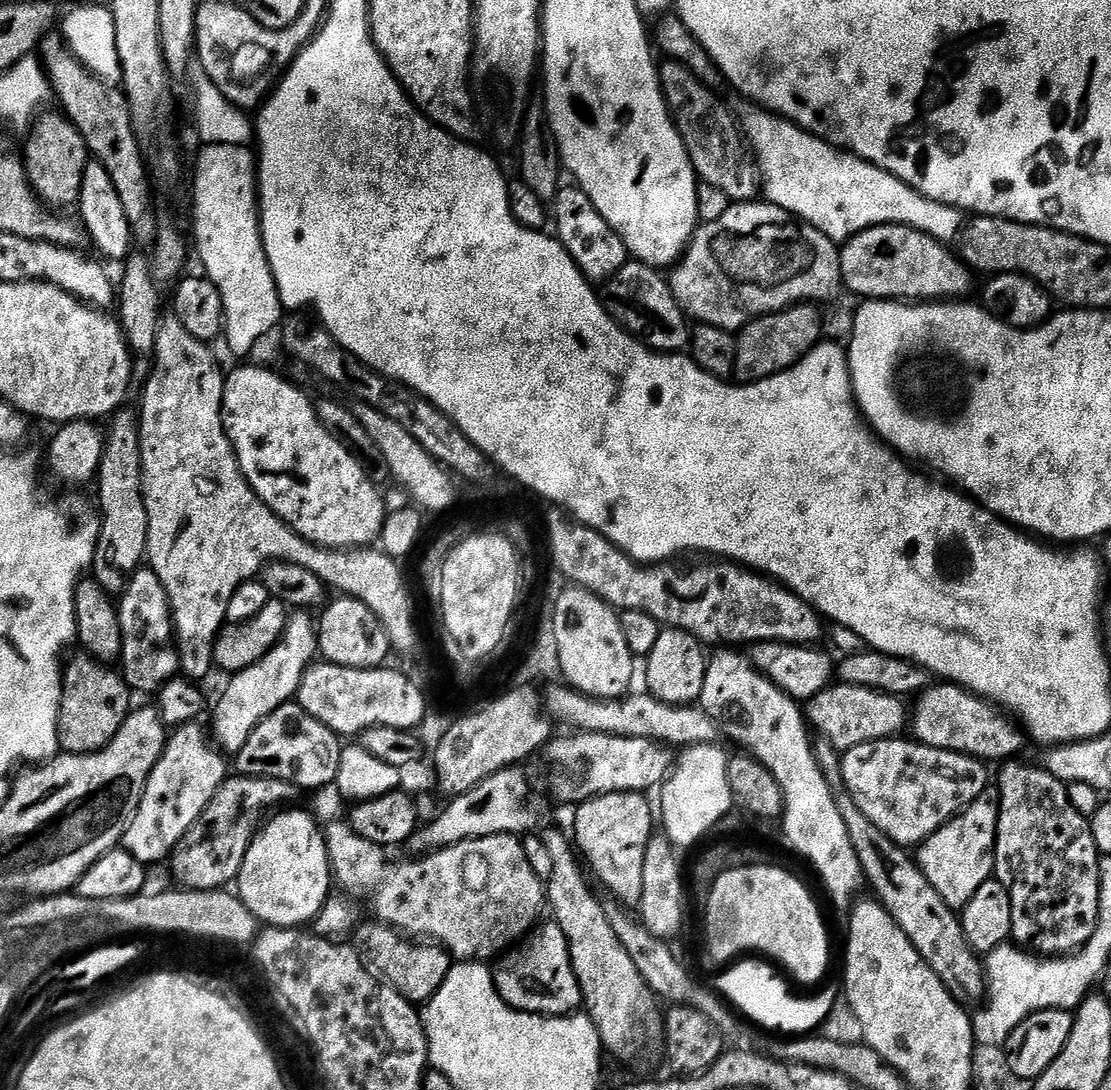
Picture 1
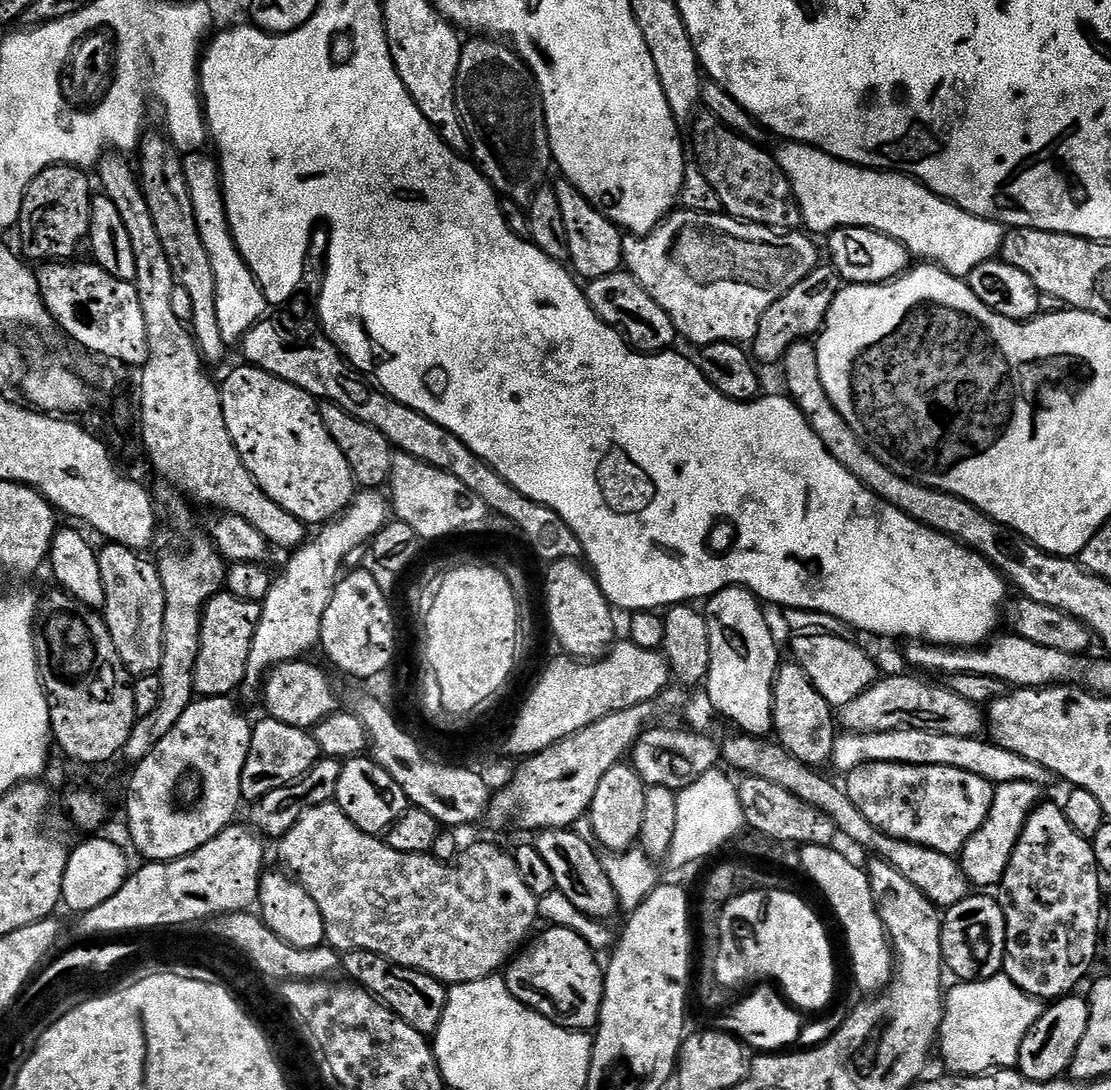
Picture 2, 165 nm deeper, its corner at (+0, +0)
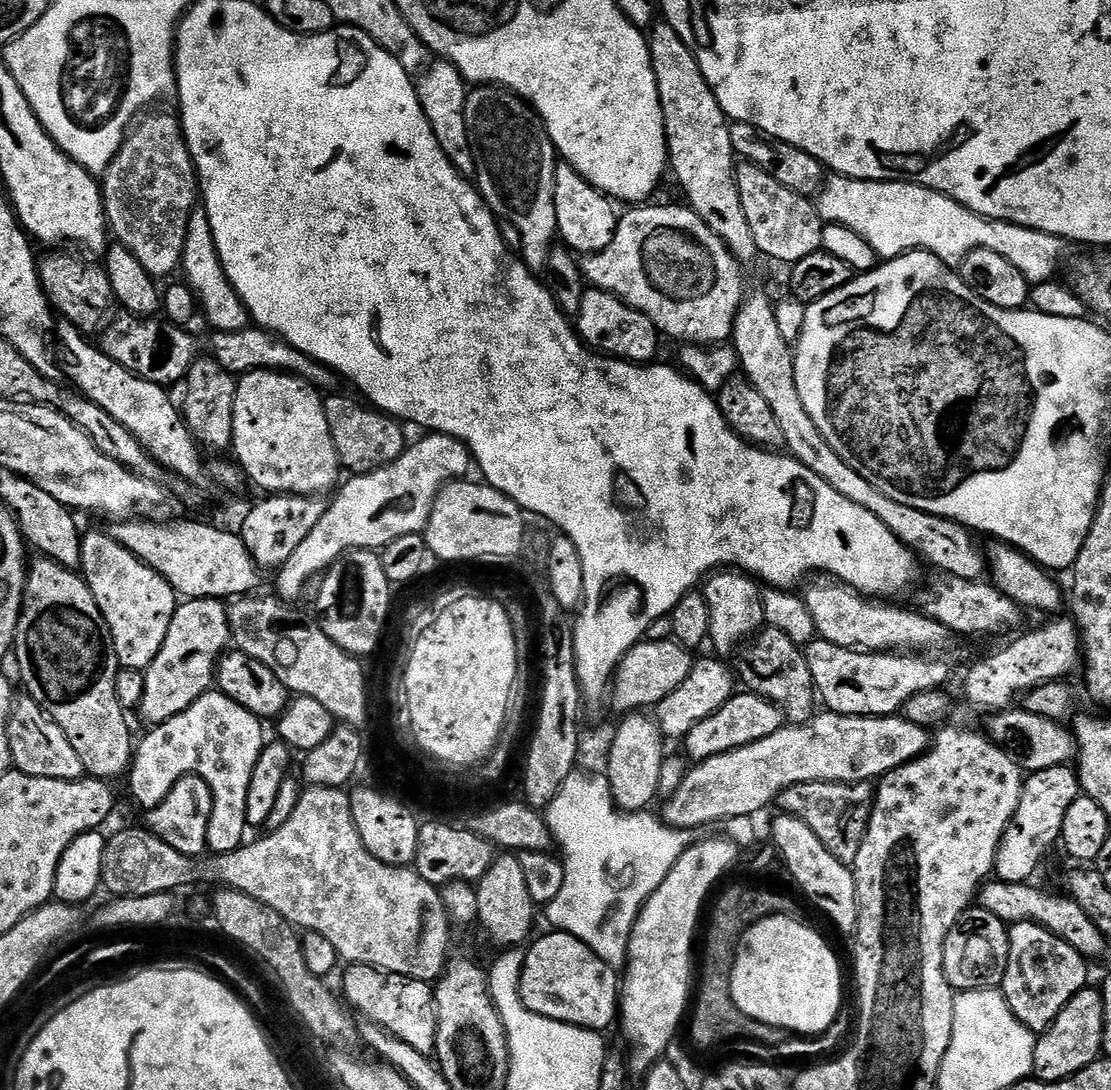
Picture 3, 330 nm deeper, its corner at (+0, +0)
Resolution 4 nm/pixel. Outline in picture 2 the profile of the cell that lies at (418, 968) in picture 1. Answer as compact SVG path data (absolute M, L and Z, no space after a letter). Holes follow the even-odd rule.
M366 950L343 953L342 972L349 981L371 992L380 1003L386 1005L394 1014L398 1014L402 1022L414 1026L414 1030L425 1034L435 1033L448 1001L448 988L430 974L406 966L398 966Z

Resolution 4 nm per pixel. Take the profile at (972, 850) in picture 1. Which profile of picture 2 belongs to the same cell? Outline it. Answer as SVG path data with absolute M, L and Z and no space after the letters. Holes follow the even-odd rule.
M1010 782L1009 784L995 785L990 814L986 818L986 822L982 822L980 829L970 837L964 849L958 853L960 868L966 874L969 885L973 889L992 890L999 885L1000 879L1006 874L1006 866L1014 854L1014 846L1018 842L1030 814L1036 809L1037 804L1041 803L1042 796L1040 796L1040 792L1042 792L1041 785L1034 782Z

